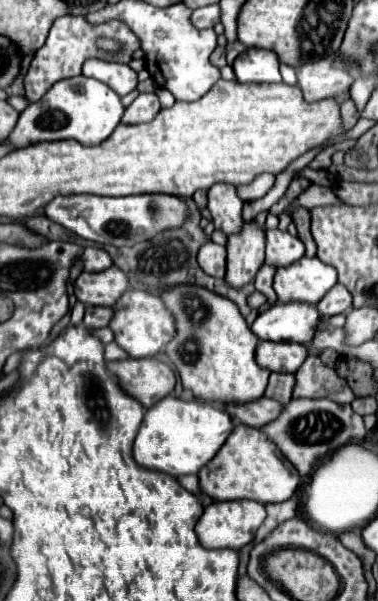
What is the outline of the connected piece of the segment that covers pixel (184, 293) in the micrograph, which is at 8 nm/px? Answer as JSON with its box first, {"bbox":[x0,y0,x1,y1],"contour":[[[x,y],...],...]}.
{"bbox":[159,286,269,404],"contour":[[[173,286],[173,290],[161,290],[159,298],[175,318],[177,334],[165,346],[165,352],[177,368],[183,388],[217,404],[251,402],[263,396],[269,370],[261,370],[255,362],[259,338],[251,332],[235,302],[203,286]]]}

